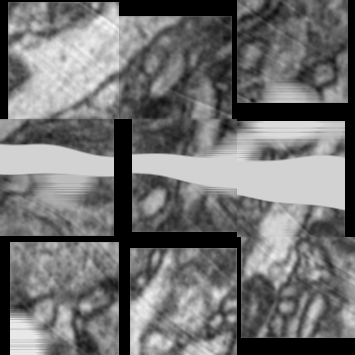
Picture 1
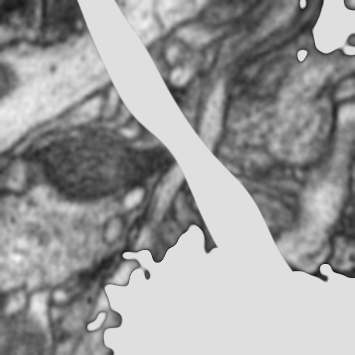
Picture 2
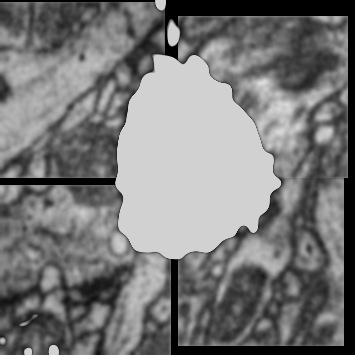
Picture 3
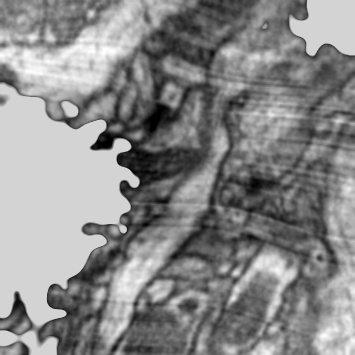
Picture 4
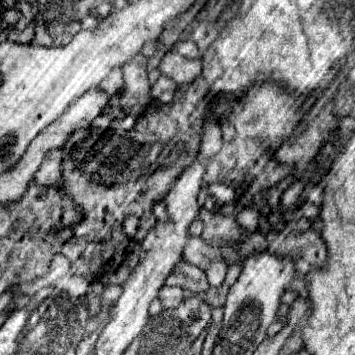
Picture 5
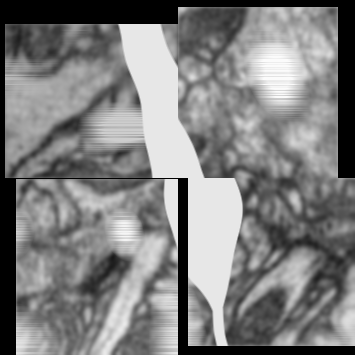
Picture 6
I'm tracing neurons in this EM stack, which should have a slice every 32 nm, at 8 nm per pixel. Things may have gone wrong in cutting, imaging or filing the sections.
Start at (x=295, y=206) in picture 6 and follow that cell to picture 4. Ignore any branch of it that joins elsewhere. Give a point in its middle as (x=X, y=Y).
(x=268, y=208)

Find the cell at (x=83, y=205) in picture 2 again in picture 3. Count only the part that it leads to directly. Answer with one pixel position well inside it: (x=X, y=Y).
(x=3, y=256)

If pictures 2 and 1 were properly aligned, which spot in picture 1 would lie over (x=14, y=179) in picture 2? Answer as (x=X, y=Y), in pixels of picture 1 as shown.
(x=20, y=184)

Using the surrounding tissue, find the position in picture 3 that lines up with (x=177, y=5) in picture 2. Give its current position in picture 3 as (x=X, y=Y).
(x=151, y=13)

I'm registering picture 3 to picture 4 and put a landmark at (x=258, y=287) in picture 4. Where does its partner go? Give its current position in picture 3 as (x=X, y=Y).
(x=243, y=283)

